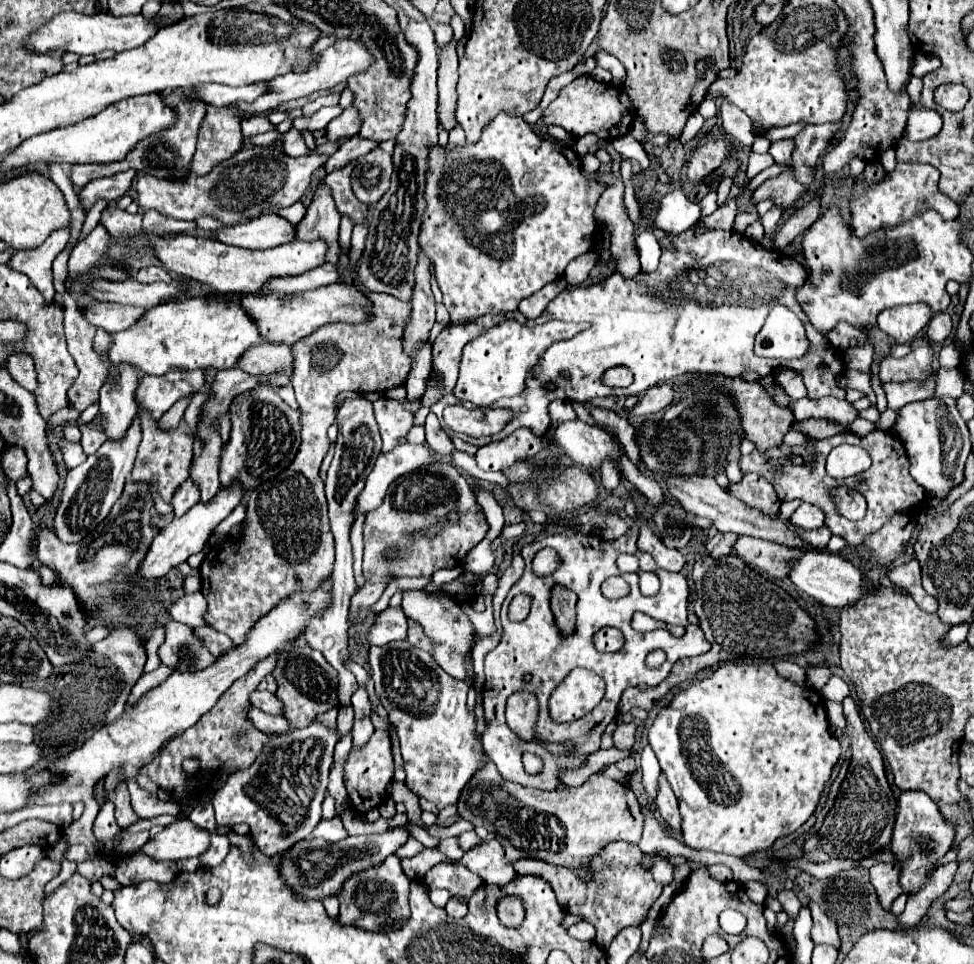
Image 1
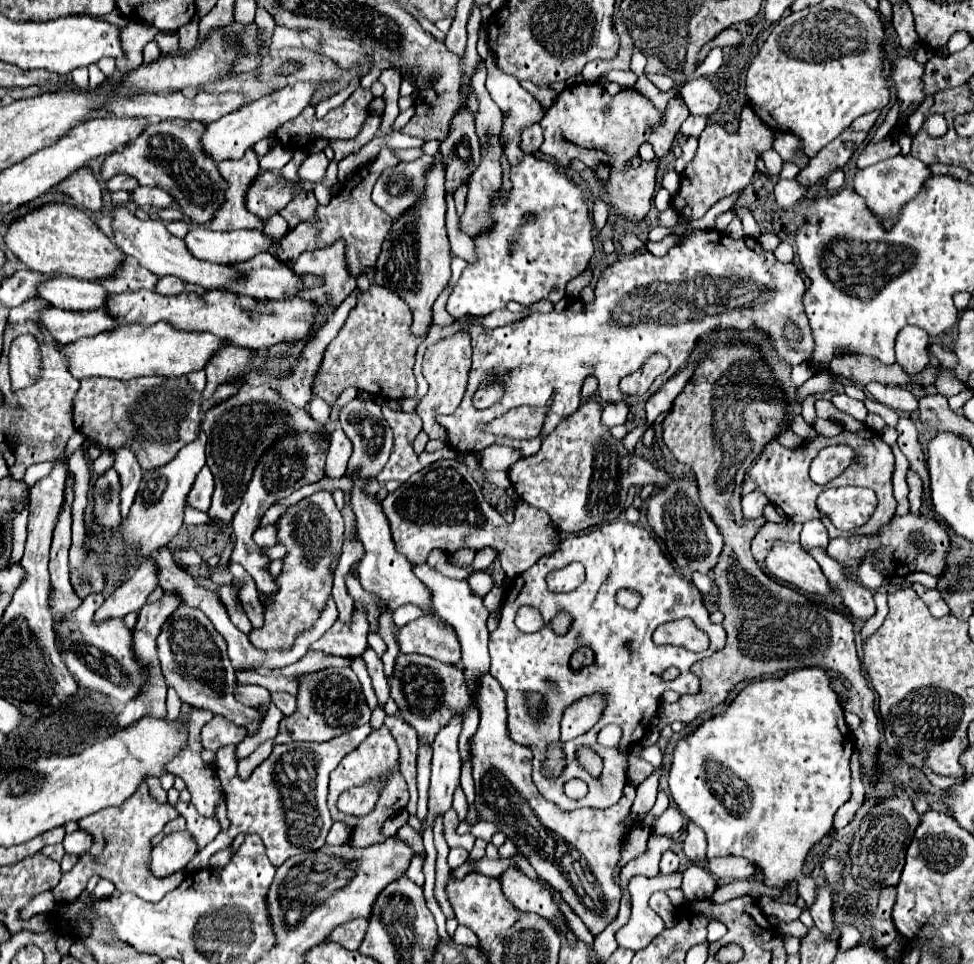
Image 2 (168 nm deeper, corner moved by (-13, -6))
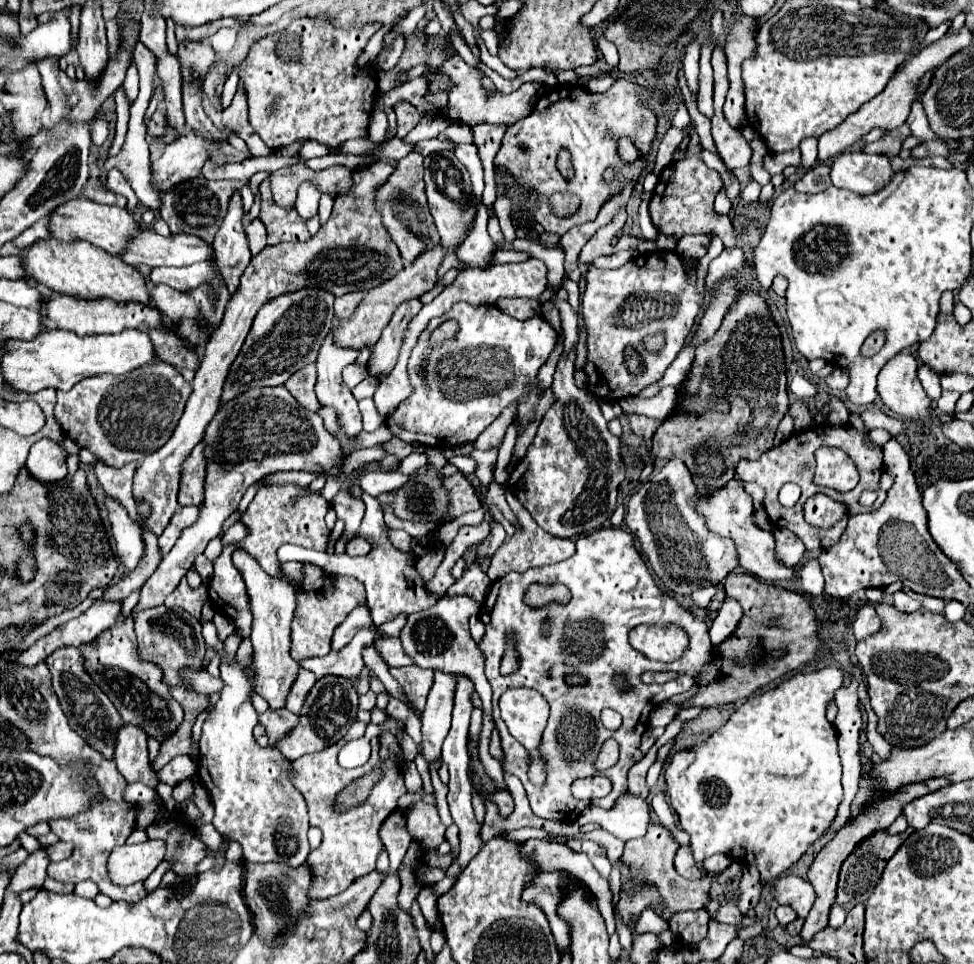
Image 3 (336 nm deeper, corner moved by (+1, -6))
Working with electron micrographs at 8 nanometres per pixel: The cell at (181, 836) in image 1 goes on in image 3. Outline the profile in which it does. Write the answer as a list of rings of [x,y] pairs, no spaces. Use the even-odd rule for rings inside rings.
[[[147,840],[143,844],[115,848],[109,856],[109,876],[117,886],[129,886],[147,880],[147,876],[165,860],[167,846],[163,840]]]

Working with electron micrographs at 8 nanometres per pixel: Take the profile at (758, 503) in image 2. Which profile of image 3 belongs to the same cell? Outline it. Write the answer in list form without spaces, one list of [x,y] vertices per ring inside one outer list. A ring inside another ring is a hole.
[[[731,480],[721,492],[715,492],[709,498],[697,496],[697,508],[705,516],[709,528],[721,536],[729,536],[735,540],[737,550],[739,550],[739,564],[753,576],[761,578],[767,584],[775,584],[779,580],[793,580],[795,578],[795,566],[785,566],[783,562],[775,560],[775,536],[772,532],[761,530],[753,524],[751,514],[753,514],[753,498],[739,488],[739,480]]]

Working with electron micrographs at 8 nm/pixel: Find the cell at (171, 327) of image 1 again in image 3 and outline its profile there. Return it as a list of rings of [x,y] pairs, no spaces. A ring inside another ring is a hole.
[[[49,330],[45,336],[29,342],[11,342],[3,358],[3,376],[9,386],[23,392],[39,392],[41,388],[69,390],[73,384],[95,374],[121,376],[157,360],[153,342],[145,330],[125,330],[119,334],[79,336],[69,330]]]

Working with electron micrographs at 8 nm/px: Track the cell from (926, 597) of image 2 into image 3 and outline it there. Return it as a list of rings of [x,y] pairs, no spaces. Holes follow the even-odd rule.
[[[899,590],[899,592],[895,592],[893,594],[893,604],[895,604],[895,608],[899,608],[901,612],[917,612],[919,608],[921,608],[921,602],[919,600],[915,600],[915,598],[911,598],[907,592],[903,592],[903,590]]]

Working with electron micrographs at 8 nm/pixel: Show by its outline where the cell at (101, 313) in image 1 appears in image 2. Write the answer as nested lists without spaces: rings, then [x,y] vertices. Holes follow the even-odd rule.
[[[47,308],[47,312],[41,312],[41,322],[57,344],[71,344],[83,336],[111,330],[117,324],[105,310],[71,312],[59,308]]]

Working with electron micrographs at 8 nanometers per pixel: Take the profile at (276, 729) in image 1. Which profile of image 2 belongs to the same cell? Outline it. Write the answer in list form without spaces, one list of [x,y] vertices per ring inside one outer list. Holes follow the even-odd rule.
[[[181,604],[163,624],[157,636],[157,654],[161,672],[167,684],[179,694],[179,698],[191,706],[211,710],[213,714],[221,714],[231,722],[243,726],[257,720],[257,710],[243,706],[235,694],[235,670],[227,658],[227,644],[215,632],[215,626],[199,608],[187,608]]]

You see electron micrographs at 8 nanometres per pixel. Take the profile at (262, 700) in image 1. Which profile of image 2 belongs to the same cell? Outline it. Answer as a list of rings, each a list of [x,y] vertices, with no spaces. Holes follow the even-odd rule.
[[[239,684],[239,700],[243,700],[243,704],[247,706],[263,706],[263,704],[271,704],[271,694],[267,688],[257,686],[257,684]]]

